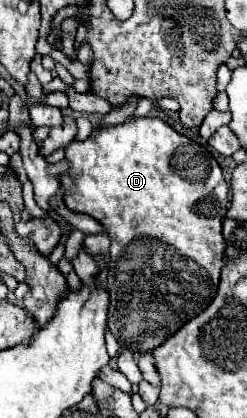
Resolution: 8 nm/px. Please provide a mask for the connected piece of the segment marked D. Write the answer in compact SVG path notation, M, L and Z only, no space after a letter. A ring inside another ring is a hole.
M129 117L121 125L99 123L97 127L93 127L93 133L89 139L85 139L85 141L75 139L65 147L65 159L69 161L69 169L65 173L61 173L61 187L65 189L65 195L63 195L65 205L71 211L89 213L91 217L101 221L111 239L111 261L109 261L109 279L107 279L109 281L109 295L111 295L109 319L107 319L109 329L113 331L113 335L117 337L121 347L127 347L133 351L133 345L137 345L137 341L145 341L145 345L153 345L153 349L155 349L157 345L161 345L161 341L165 341L165 337L175 333L185 321L189 321L191 317L201 313L209 305L209 301L213 301L213 297L217 293L219 271L223 267L223 257L225 257L221 223L223 223L227 207L229 207L229 195L227 195L229 187L223 179L221 167L203 145L191 141L187 135L177 133L171 125L167 125L159 117Z

